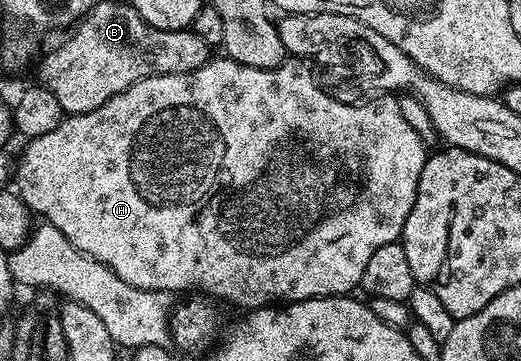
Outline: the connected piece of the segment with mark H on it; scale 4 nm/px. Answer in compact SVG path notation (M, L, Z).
M214 56L211 57L210 61L192 72L184 72L183 74L157 74L151 78L140 80L136 84L124 88L124 92L120 92L116 96L109 98L104 104L100 104L100 108L96 108L87 114L72 114L63 117L62 123L56 128L52 128L52 132L44 132L44 136L29 139L25 143L26 147L22 150L22 159L19 162L17 159L16 162L16 182L18 178L16 193L31 212L35 215L43 214L44 217L42 218L47 223L58 228L80 253L84 253L88 257L99 261L100 264L106 265L121 280L126 281L128 285L134 285L136 288L167 290L171 292L178 292L178 290L201 292L211 299L219 300L218 298L223 298L224 301L231 302L234 306L246 306L245 308L299 302L300 300L308 300L309 298L337 298L339 296L346 296L354 292L354 290L357 291L359 289L362 277L364 276L364 268L368 268L368 260L372 260L372 255L376 252L376 248L384 248L384 244L392 244L401 239L404 220L408 220L408 212L412 212L412 204L416 198L416 188L420 182L420 172L424 168L428 157L428 149L426 150L425 144L422 143L425 142L423 135L418 134L416 128L412 128L412 124L408 124L408 120L404 120L402 107L397 101L393 102L394 100L390 96L383 97L381 100L366 100L361 104L336 100L329 92L323 89L319 79L316 77L315 71L302 60L287 60L279 64L276 68L265 70L264 68L248 68L244 64L233 62L231 58L225 56L219 56L219 58L218 56Z

